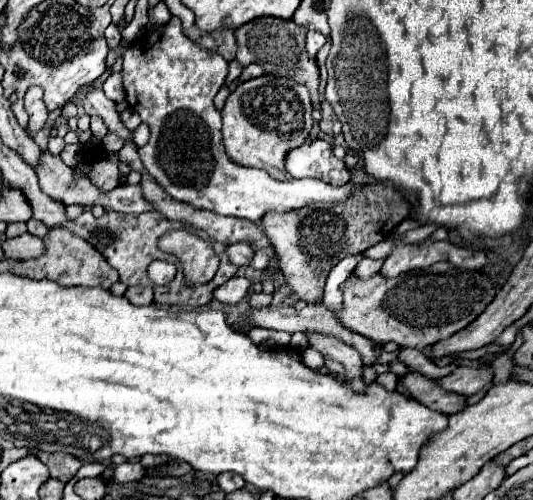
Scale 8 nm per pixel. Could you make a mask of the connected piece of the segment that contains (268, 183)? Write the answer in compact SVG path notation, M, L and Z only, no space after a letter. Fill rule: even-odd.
M172 16L170 21L157 31L147 33L143 39L129 43L127 51L123 51L123 89L127 93L127 103L133 111L139 113L141 121L149 125L151 139L145 147L139 149L141 161L147 167L149 175L175 199L191 203L193 207L203 207L215 211L219 215L241 217L249 221L259 221L267 211L287 211L299 209L309 203L321 201L343 201L351 195L353 185L347 183L343 187L325 185L319 179L293 179L293 181L277 181L269 177L263 169L243 167L231 161L225 153L221 139L221 111L213 105L213 99L227 77L227 61L217 53L209 53L191 43L182 32L181 19Z

